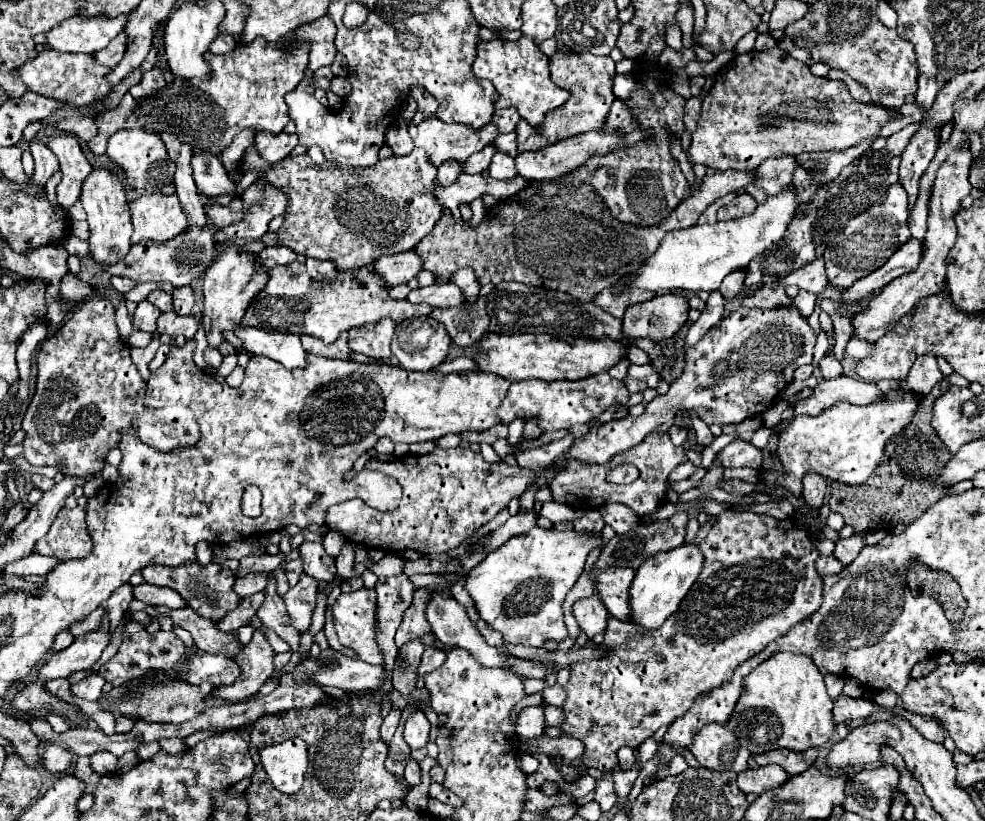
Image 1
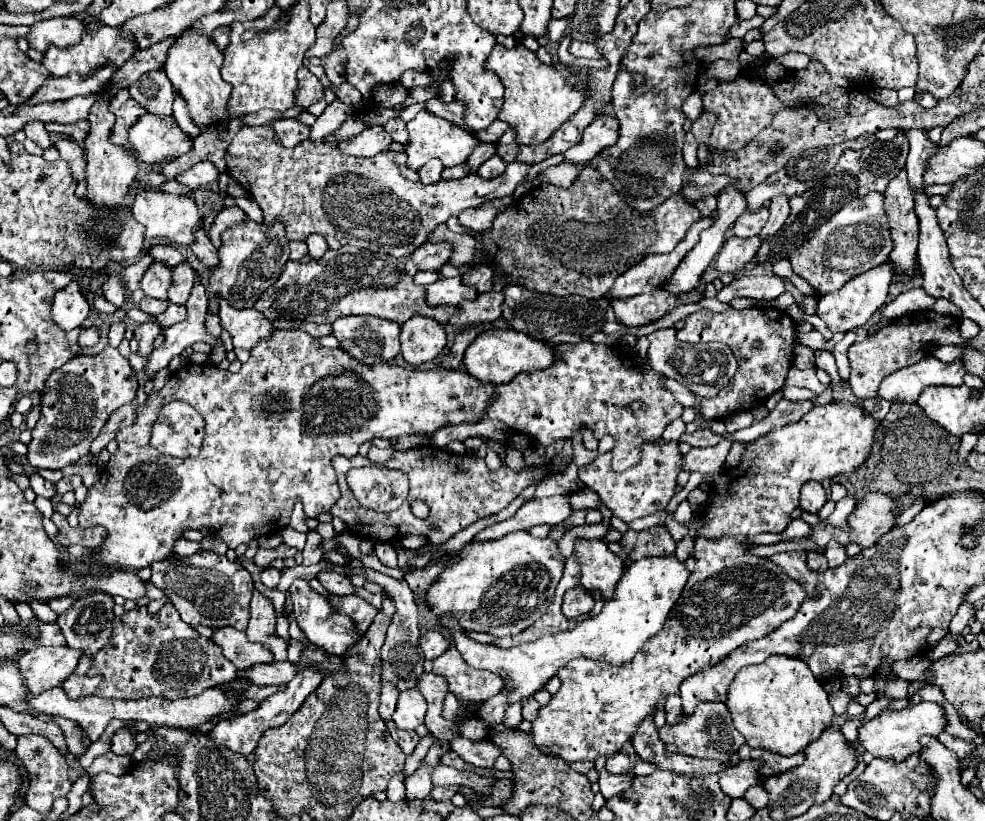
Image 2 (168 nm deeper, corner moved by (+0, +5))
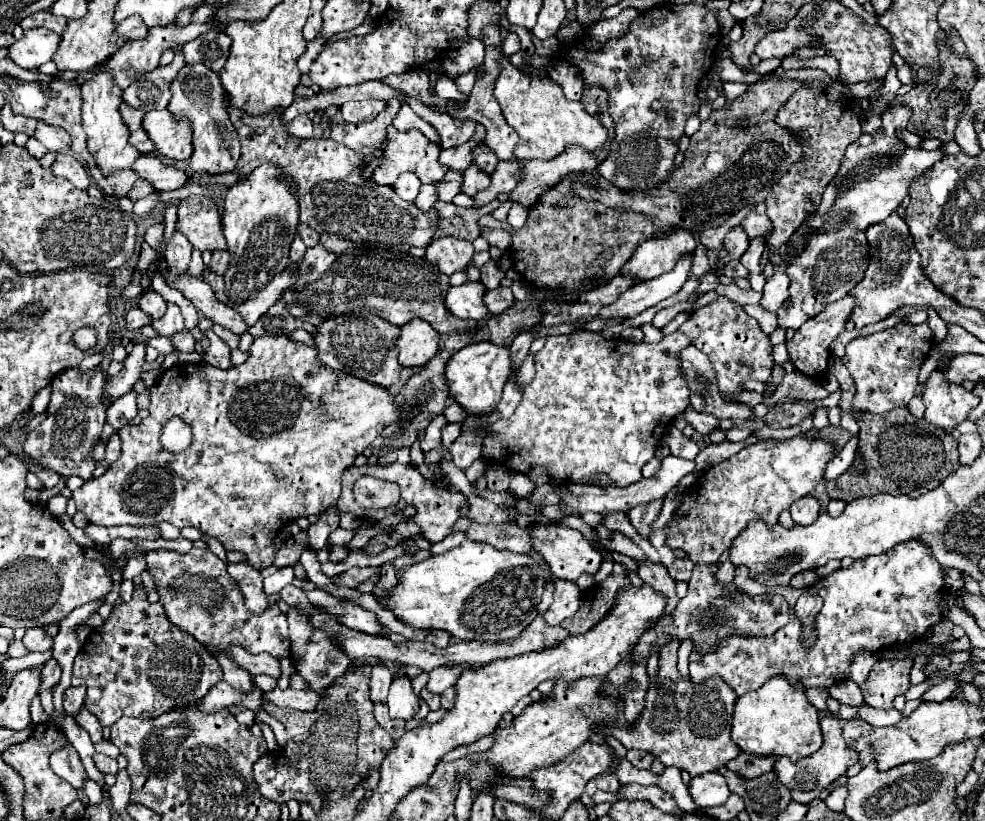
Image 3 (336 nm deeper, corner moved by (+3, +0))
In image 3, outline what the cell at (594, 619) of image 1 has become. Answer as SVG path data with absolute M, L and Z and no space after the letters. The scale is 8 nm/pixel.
M562 578L554 580L554 602L544 612L548 626L558 626L562 620L574 616L580 606L580 590L576 582L564 582Z

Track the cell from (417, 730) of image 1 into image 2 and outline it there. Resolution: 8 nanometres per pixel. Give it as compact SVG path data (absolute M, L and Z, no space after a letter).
M407 689L399 695L393 721L403 731L415 731L419 725L425 723L425 711L427 711L425 697L417 689Z

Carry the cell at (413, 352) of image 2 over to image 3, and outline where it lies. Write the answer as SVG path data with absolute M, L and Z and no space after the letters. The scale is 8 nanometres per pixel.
M410 320L402 326L398 346L398 360L402 366L424 366L436 352L440 334L426 320Z

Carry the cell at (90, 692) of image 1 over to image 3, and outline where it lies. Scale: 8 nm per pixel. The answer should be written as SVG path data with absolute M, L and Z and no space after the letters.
M70 686L70 688L64 692L64 710L66 710L66 714L74 716L74 714L82 708L84 696L86 696L84 686L78 686L78 688L72 688L72 686Z

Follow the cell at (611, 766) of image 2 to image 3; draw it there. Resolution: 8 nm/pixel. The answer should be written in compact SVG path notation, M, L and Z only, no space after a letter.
M604 774L602 778L598 776L594 782L588 782L586 794L594 794L596 790L604 790L604 792L612 792L614 794L616 788L620 788L620 784L616 782L616 778L612 774Z

